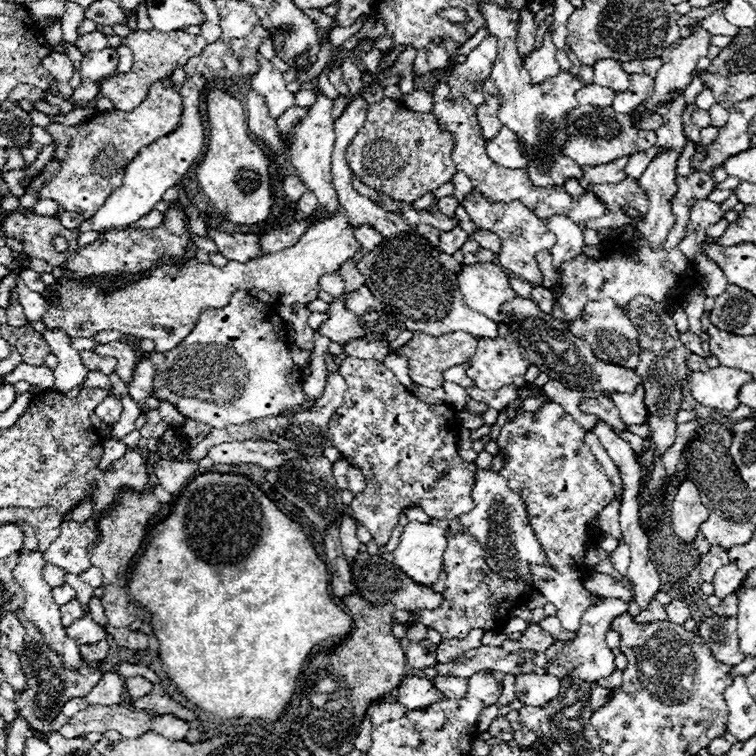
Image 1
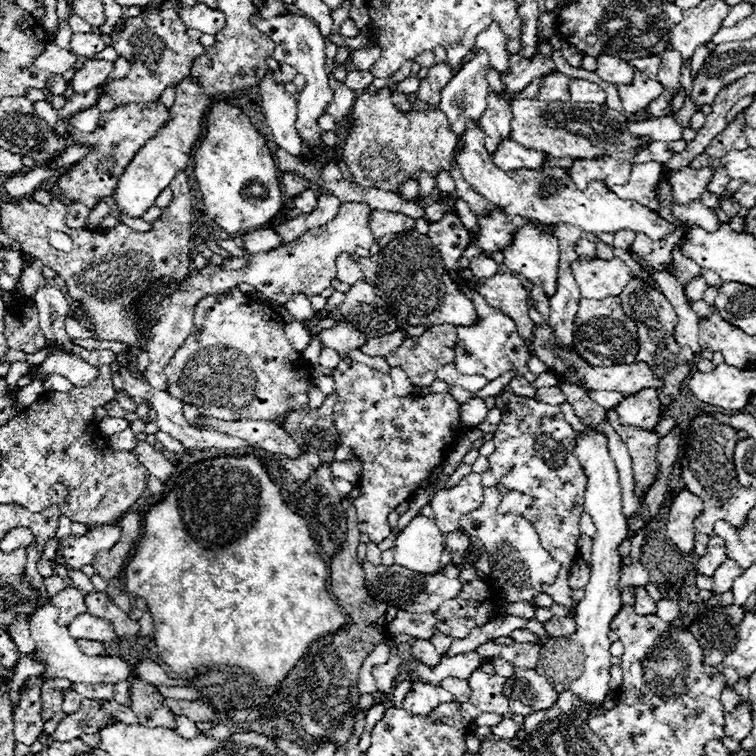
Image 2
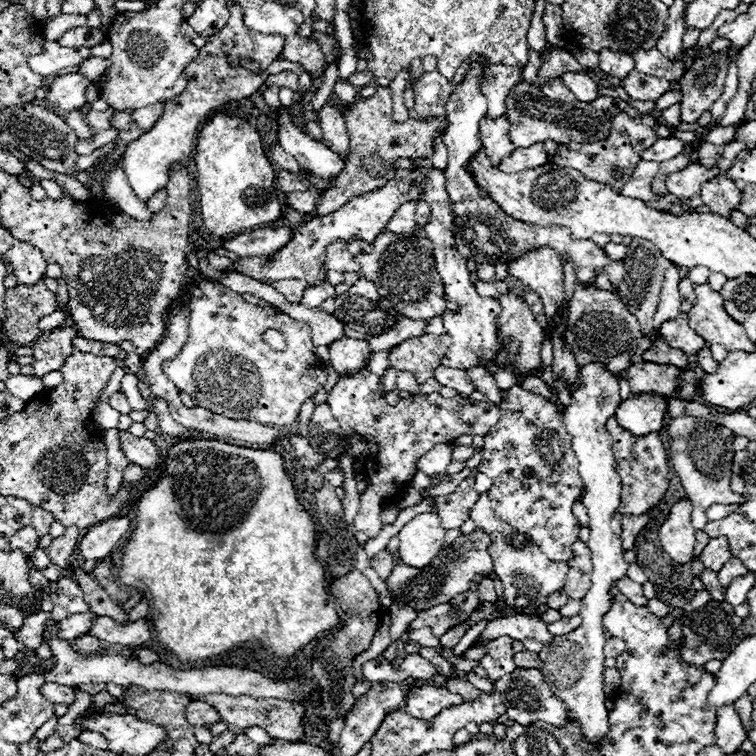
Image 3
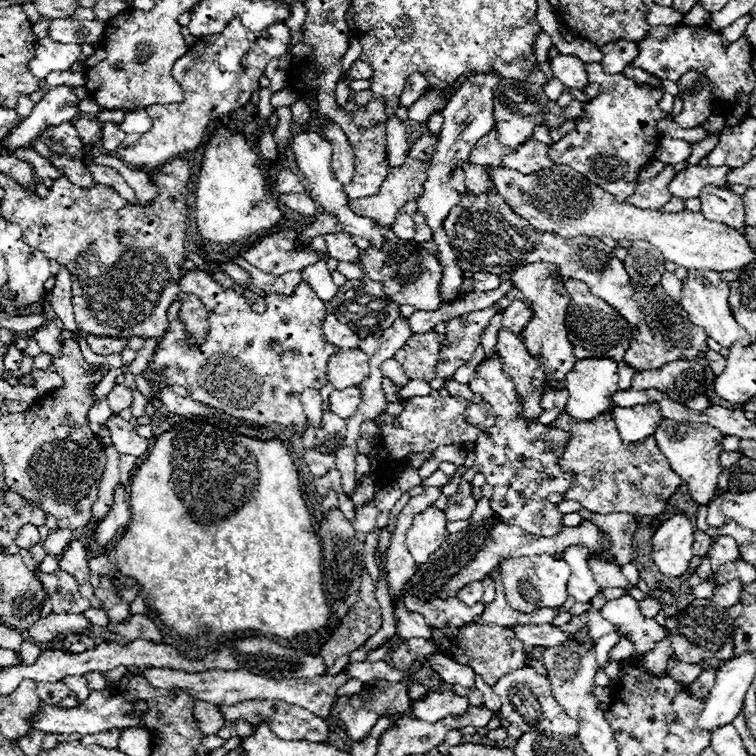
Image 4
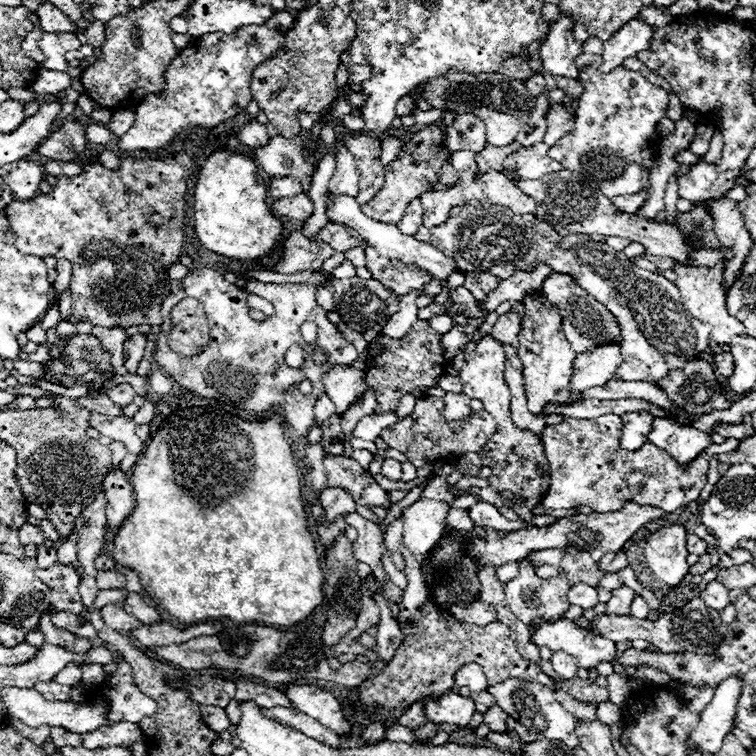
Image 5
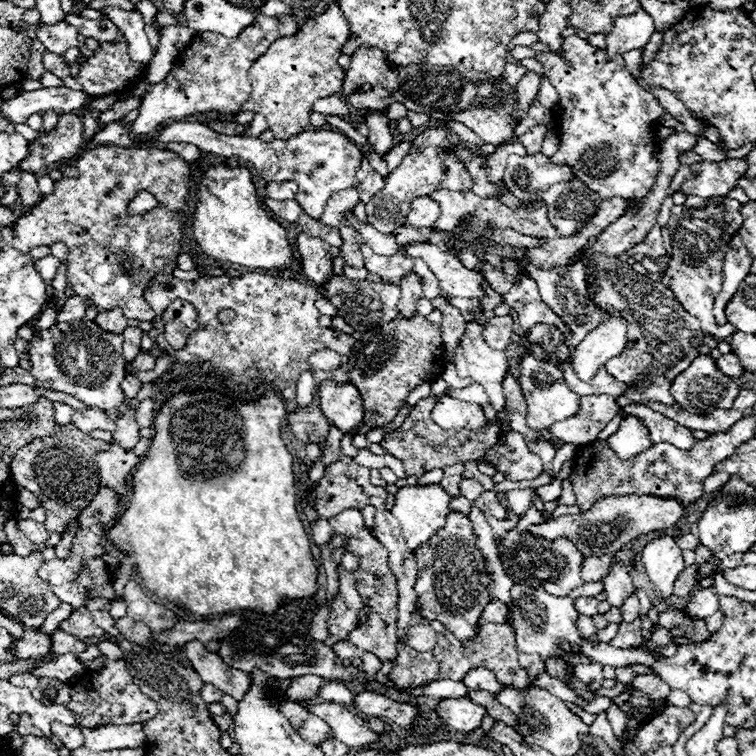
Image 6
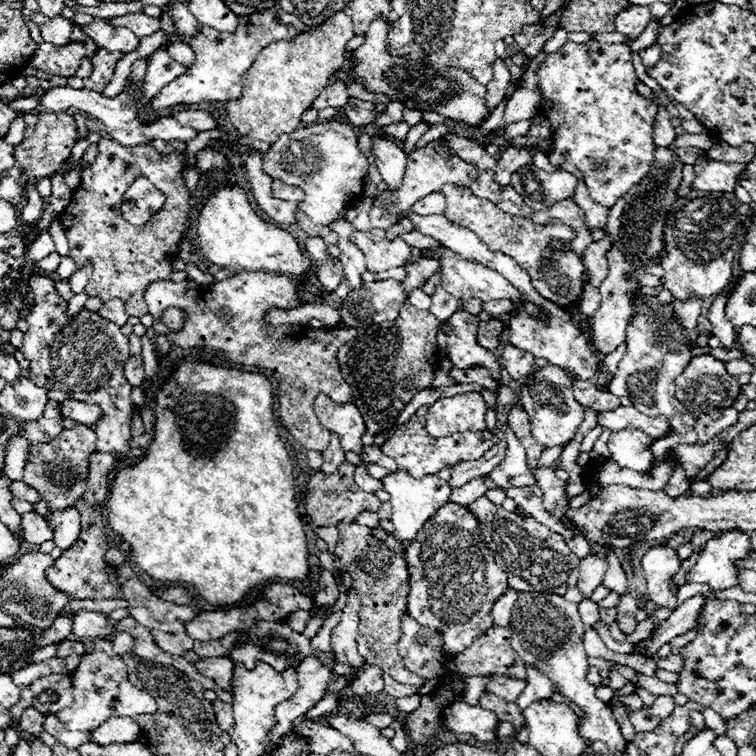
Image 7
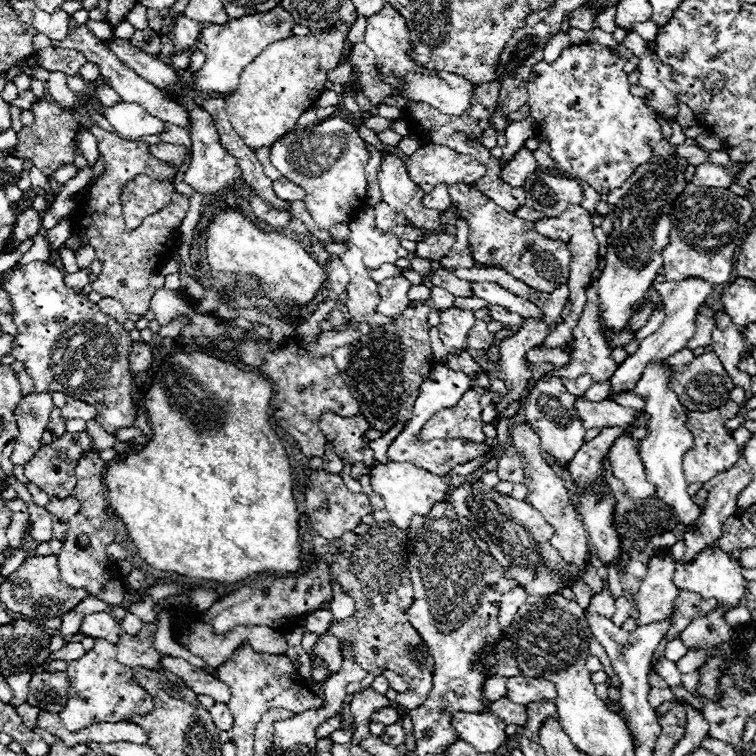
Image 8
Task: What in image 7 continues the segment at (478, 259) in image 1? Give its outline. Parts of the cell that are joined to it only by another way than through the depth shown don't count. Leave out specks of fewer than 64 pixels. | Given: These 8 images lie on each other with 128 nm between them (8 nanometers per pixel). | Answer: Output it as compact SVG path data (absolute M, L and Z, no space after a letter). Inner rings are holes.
M494 300L494 302L484 302L482 310L492 314L492 316L496 316L496 318L502 318L504 314L514 312L514 304L510 300Z

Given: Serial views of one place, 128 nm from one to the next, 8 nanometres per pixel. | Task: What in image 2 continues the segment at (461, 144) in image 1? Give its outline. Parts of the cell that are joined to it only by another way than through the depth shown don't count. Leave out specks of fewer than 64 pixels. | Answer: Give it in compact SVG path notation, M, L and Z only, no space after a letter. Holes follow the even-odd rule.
M470 124L464 136L466 148L458 154L458 168L466 182L506 216L524 216L530 220L538 220L544 224L572 224L578 226L582 232L618 232L618 230L632 230L636 234L646 234L650 240L662 240L666 234L674 232L676 226L662 220L656 212L644 208L634 200L622 200L606 184L592 182L586 190L578 190L566 170L562 168L548 168L542 166L540 170L512 170L504 172L494 166L492 156L484 148L484 132Z

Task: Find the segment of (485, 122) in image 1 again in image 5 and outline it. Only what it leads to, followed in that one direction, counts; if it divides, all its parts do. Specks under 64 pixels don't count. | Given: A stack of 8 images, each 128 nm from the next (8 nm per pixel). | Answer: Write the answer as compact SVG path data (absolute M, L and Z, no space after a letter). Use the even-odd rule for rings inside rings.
M514 142L514 144L506 146L506 150L504 150L504 148L494 148L494 146L486 144L486 148L484 148L482 152L478 152L478 154L476 154L478 170L480 170L482 174L486 174L488 170L502 172L502 162L504 162L504 158L506 158L508 154L516 152L518 148L520 148L520 144L518 144L518 142Z

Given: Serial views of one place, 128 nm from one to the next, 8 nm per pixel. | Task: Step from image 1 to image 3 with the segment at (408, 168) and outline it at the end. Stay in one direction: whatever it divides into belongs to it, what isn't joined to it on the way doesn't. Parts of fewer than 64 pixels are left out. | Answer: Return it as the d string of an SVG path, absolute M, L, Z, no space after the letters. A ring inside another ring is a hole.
M376 88L376 94L372 98L357 99L357 104L342 108L342 116L346 120L346 130L350 136L350 156L346 162L346 168L336 178L334 188L326 190L318 202L318 216L326 216L346 204L348 200L374 192L382 186L386 186L388 180L394 178L394 162L396 158L410 158L410 160L422 160L430 158L434 148L434 136L440 128L446 128L444 118L432 118L432 120L406 120L404 124L396 124L392 120L392 96L388 88Z

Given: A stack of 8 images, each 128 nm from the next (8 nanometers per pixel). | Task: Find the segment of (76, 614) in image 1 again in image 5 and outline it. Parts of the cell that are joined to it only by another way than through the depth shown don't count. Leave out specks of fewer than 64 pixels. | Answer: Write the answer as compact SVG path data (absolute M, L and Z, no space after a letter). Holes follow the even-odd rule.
M54 564L48 570L36 570L36 576L52 590L52 608L64 612L82 612L82 598L78 594L78 572L74 566Z

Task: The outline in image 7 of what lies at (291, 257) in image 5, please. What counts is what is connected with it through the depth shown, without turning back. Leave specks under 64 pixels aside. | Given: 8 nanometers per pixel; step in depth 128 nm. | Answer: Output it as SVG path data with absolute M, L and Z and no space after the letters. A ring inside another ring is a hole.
M308 238L304 242L304 250L308 252L308 256L310 256L312 264L314 264L316 276L322 282L322 286L328 292L334 292L340 286L340 282L344 280L344 266L340 264L340 260L332 258L326 252L326 244L322 240L318 240L318 238Z

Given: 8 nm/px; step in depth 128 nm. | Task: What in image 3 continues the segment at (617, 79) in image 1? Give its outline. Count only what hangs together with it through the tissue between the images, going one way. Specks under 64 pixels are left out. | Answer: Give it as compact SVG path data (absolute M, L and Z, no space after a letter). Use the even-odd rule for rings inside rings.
M602 50L600 52L600 70L604 70L608 76L618 76L626 78L630 70L634 70L634 60L628 52L612 52L612 50Z

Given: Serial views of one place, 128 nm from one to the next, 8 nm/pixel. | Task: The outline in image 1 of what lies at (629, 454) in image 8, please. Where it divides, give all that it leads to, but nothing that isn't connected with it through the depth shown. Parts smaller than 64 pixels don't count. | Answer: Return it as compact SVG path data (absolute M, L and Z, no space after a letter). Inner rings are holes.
M638 386L630 396L622 396L618 392L610 394L610 400L616 404L620 418L624 424L646 424L648 420L648 408L644 404L644 388Z

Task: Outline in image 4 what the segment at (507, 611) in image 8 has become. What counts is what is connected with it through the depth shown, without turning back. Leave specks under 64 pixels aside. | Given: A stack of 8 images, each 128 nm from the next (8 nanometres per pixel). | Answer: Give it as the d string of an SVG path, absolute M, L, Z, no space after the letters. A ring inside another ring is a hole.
M406 582L402 588L402 600L404 600L406 608L422 614L424 620L432 626L444 626L446 622L452 626L464 626L464 624L470 624L476 616L482 616L484 608L486 608L482 602L478 602L474 606L466 606L458 598L422 602L422 600L416 600L408 590L410 590L410 582Z

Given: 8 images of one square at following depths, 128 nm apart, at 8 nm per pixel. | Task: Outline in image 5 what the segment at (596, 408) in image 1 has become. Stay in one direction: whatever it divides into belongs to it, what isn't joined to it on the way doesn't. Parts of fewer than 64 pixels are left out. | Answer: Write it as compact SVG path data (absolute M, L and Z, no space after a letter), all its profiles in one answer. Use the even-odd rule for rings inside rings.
M606 414L598 418L566 418L562 424L546 426L542 432L544 452L550 464L550 492L542 500L544 508L576 508L588 506L594 512L614 512L626 500L638 504L650 504L666 512L674 512L690 502L698 500L700 490L706 484L710 460L714 456L732 452L742 440L726 440L712 444L698 458L684 468L662 448L646 442L638 452L626 452L618 446L621 435L621 417Z

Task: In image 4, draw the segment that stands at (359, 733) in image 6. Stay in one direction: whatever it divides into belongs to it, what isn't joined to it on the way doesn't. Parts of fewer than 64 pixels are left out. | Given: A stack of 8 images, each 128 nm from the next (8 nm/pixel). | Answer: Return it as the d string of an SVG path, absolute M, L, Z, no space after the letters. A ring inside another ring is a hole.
M150 668L140 672L154 688L182 688L182 692L194 696L196 700L210 702L214 706L232 706L244 700L282 700L288 704L302 706L310 710L312 714L320 718L328 718L332 704L336 700L336 690L338 686L346 684L348 678L342 674L338 676L316 676L316 678L306 678L306 680L274 680L274 678L264 678L264 676L254 676L252 672L174 672L174 670L162 670L162 668Z

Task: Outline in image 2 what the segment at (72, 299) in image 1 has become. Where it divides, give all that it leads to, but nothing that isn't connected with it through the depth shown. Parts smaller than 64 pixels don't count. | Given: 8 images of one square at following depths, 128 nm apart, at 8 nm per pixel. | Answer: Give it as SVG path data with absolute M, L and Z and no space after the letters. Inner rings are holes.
M346 202L338 210L338 216L330 220L328 224L308 230L298 240L290 244L282 244L282 248L274 248L270 252L260 252L252 256L242 256L242 258L228 258L224 260L222 266L212 266L208 264L206 268L198 270L198 274L190 274L182 284L162 284L150 300L144 304L146 312L152 312L156 308L156 322L148 332L146 340L146 352L150 356L150 364L144 372L146 382L156 388L166 392L166 376L164 376L164 366L174 358L176 350L184 344L184 340L192 332L192 316L194 316L194 306L200 298L220 292L226 294L232 288L236 288L240 282L248 282L258 292L264 292L266 298L284 304L288 296L294 292L304 292L306 296L320 294L326 290L332 280L336 278L336 256L340 252L352 254L356 246L370 248L374 244L374 234L368 228L372 208L366 202Z

